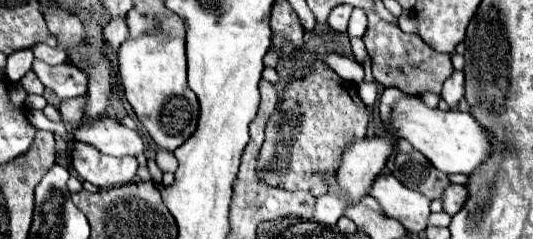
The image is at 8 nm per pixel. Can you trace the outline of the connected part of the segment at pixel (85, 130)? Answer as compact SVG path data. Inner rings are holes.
M103 117L93 123L83 123L75 129L75 139L97 147L105 155L125 157L125 155L139 155L143 153L143 139L137 131L127 129L125 125Z

